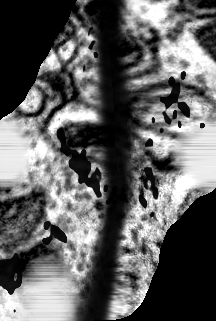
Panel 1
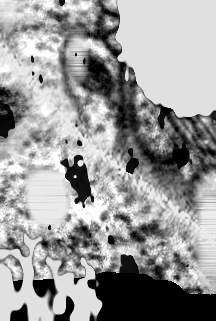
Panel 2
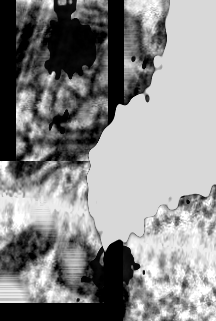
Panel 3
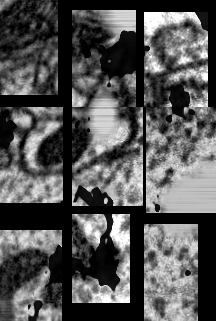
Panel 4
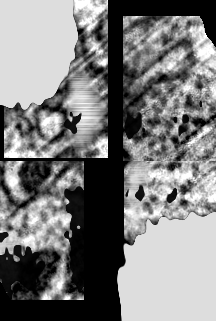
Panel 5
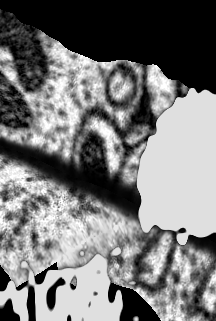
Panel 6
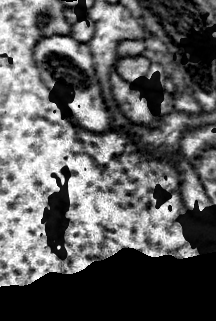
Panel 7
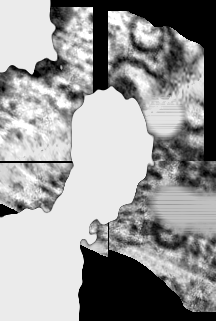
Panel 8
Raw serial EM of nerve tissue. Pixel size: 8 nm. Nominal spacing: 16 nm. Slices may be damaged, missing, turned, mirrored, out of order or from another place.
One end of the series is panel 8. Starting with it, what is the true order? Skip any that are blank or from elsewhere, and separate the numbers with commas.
8, 1, 6, 5, 4, 7, 3, 2

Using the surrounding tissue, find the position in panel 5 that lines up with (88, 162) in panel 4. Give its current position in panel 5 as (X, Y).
(59, 173)

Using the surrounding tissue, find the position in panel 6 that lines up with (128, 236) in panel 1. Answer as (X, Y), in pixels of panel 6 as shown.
(49, 236)

